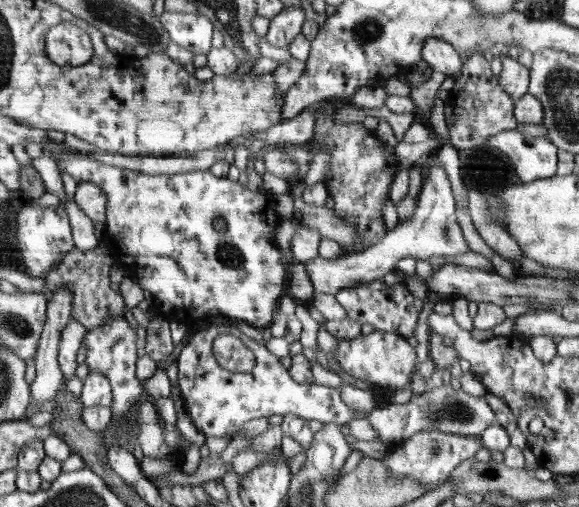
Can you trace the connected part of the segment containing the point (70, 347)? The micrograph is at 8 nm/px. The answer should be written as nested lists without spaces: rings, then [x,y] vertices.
[[[71,318],[68,324],[66,324],[66,327],[64,327],[64,330],[62,330],[57,361],[64,380],[74,377],[78,365],[76,356],[85,339],[84,333],[87,333],[87,328],[80,321],[76,320],[76,318]]]

